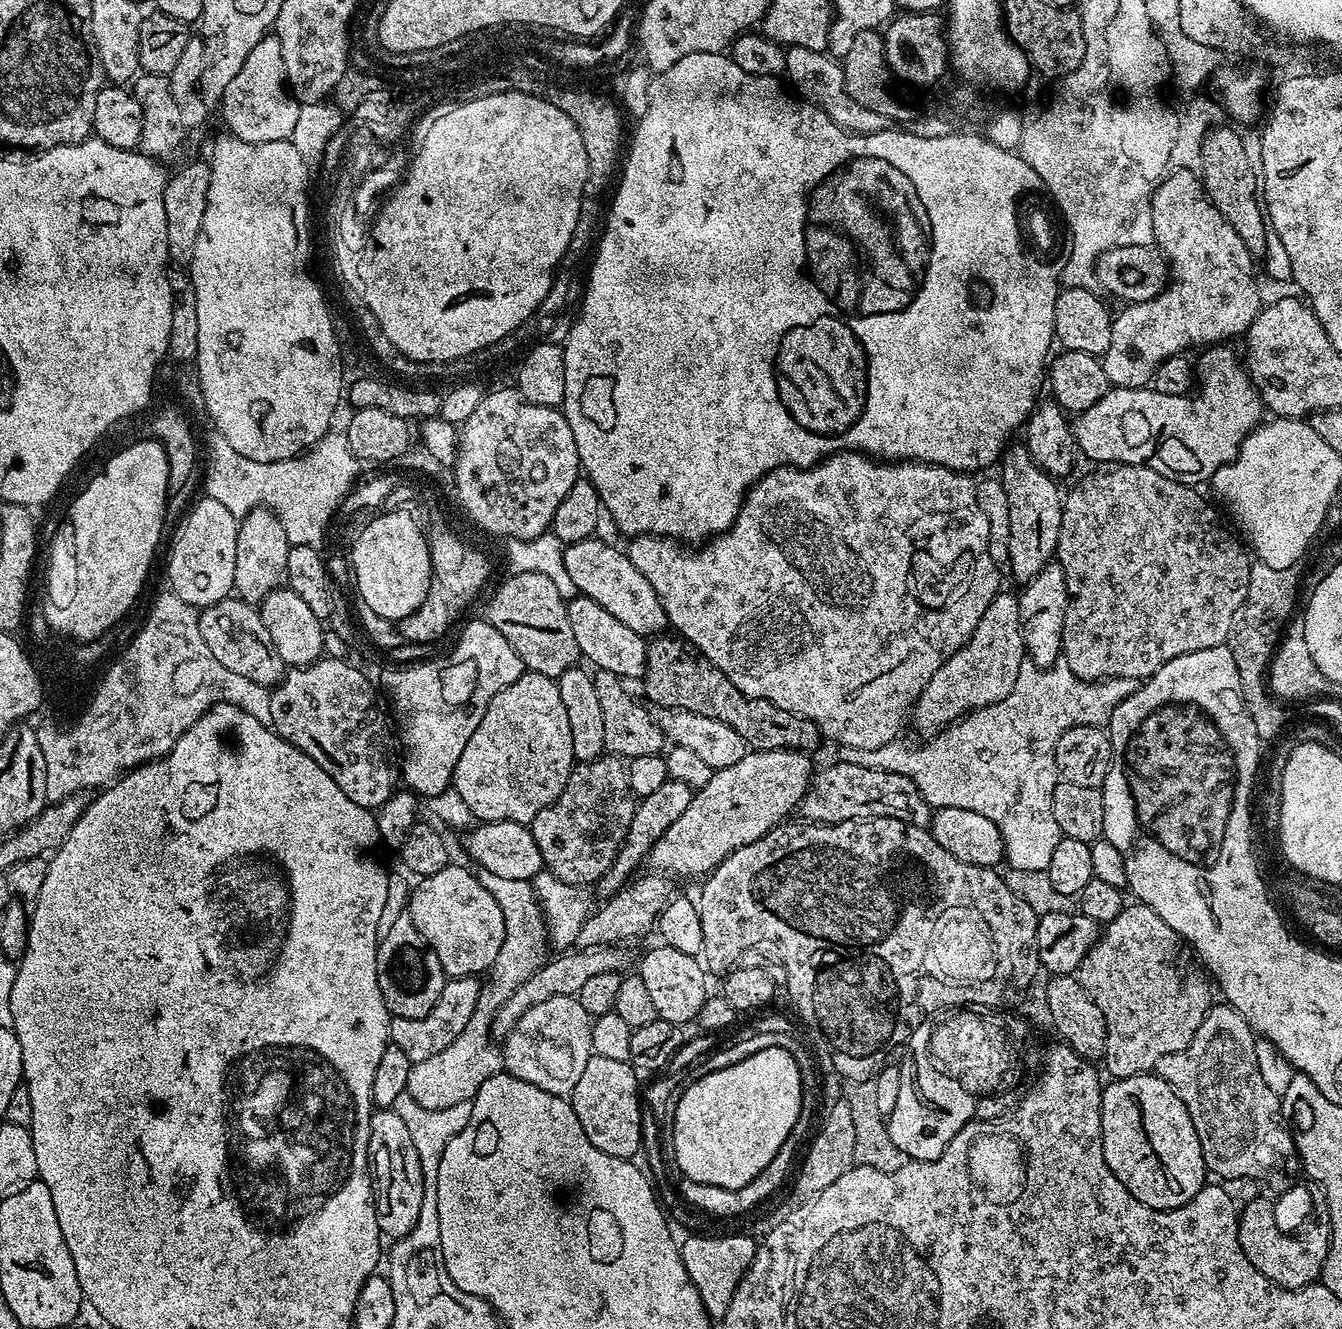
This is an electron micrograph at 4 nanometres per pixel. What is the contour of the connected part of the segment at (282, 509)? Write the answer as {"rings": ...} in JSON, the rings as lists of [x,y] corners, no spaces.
{"rings":[[[329,430],[304,452],[274,464],[262,464],[246,458],[220,432],[211,431],[206,446],[205,495],[220,502],[228,508],[230,514],[241,520],[254,506],[251,496],[259,488],[264,472],[265,480],[271,482],[262,490],[261,503],[280,518],[289,543],[320,548],[332,514],[336,508],[338,510],[341,507],[344,497],[354,484],[354,478],[345,474],[353,464],[348,435],[336,431]]]}

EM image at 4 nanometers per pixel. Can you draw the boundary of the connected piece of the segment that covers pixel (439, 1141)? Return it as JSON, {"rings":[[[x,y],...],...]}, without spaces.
{"rings":[[[405,1094],[393,1102],[391,1111],[396,1112],[398,1118],[402,1118],[402,1122],[406,1122],[406,1130],[410,1130],[410,1138],[414,1142],[414,1148],[418,1150],[418,1156],[422,1162],[422,1174],[425,1179],[422,1214],[418,1218],[416,1228],[412,1231],[411,1239],[413,1241],[425,1240],[432,1246],[439,1245],[438,1198],[436,1197],[435,1182],[438,1178],[438,1162],[442,1158],[442,1150],[450,1142],[450,1138],[454,1138],[454,1134],[461,1132],[466,1126],[466,1122],[470,1122],[472,1101],[458,1102],[458,1106],[450,1106],[446,1110],[430,1111],[418,1106],[418,1102],[414,1102],[414,1098]]]}

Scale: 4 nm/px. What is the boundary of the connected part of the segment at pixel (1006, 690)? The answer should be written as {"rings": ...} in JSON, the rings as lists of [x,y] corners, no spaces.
{"rings":[[[1004,590],[990,602],[982,622],[976,627],[976,633],[940,667],[934,678],[930,678],[916,702],[924,699],[924,702],[936,704],[936,696],[942,698],[948,694],[948,702],[940,702],[940,706],[948,704],[948,712],[954,714],[962,710],[962,715],[967,718],[972,712],[1002,702],[1021,679],[1024,662],[1026,651],[1020,627],[1019,602],[1015,595],[1011,596]]]}

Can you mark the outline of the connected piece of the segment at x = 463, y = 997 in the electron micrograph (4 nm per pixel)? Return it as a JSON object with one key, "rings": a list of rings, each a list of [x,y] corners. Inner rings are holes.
{"rings":[[[471,976],[449,979],[444,985],[435,1010],[430,1015],[423,1018],[392,1016],[389,1019],[387,1039],[394,1046],[398,1046],[402,1054],[406,1054],[406,1058],[412,1065],[419,1066],[423,1060],[430,1058],[438,1050],[454,1042],[454,1038],[464,1033],[466,1022],[469,1021],[470,1014],[474,1012],[480,985],[481,983]]]}

